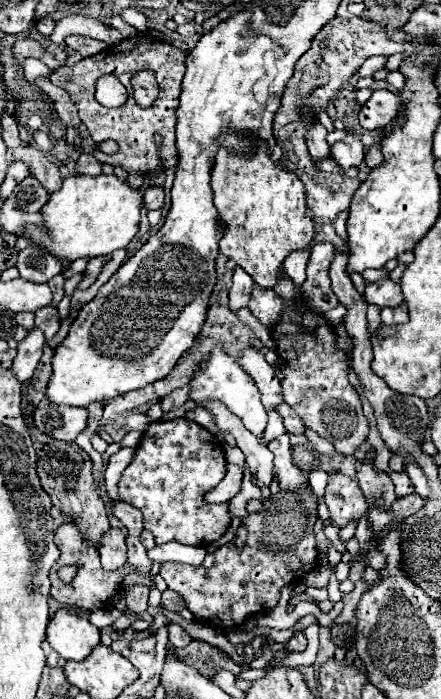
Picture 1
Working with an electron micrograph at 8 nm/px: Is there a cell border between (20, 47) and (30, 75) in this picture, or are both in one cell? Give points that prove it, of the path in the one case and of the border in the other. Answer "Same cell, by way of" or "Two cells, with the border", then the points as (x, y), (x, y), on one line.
Two cells, with the border (22, 67), (27, 58), (36, 58), (40, 61), (43, 61), (52, 71)

